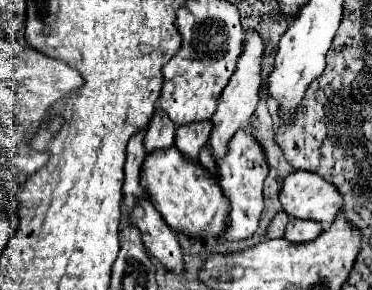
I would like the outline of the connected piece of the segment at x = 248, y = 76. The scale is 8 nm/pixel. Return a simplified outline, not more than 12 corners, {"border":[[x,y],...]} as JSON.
{"border":[[248,30],[238,68],[212,116],[210,150],[248,128],[262,90],[264,42]]}

